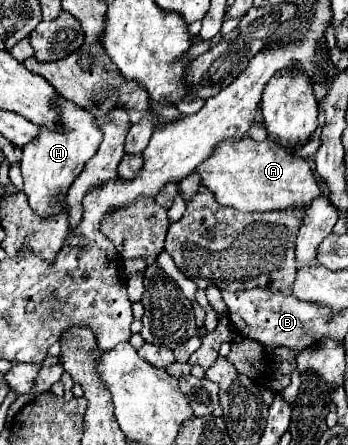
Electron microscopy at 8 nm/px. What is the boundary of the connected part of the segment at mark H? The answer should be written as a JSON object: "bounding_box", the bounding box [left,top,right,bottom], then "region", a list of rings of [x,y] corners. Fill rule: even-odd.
{"bounding_box":[21,96,101,218],"region":[[[63,96],[59,98],[59,112],[61,112],[61,122],[65,126],[65,132],[55,132],[41,128],[39,138],[23,148],[23,160],[21,160],[21,174],[23,174],[23,190],[27,194],[29,206],[41,216],[41,218],[51,218],[65,210],[67,202],[67,188],[73,184],[75,176],[83,170],[83,164],[97,152],[101,144],[101,130],[95,128],[93,116],[79,108],[77,104],[65,100]]]}

